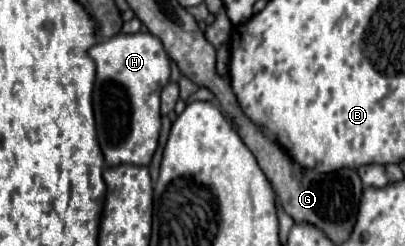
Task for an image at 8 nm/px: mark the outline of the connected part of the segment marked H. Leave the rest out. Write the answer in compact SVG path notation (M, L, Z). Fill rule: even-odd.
M149 32L117 34L89 48L89 56L97 66L93 88L93 112L97 122L97 138L107 166L139 164L149 166L157 148L161 128L159 94L169 82L169 56L159 38Z

